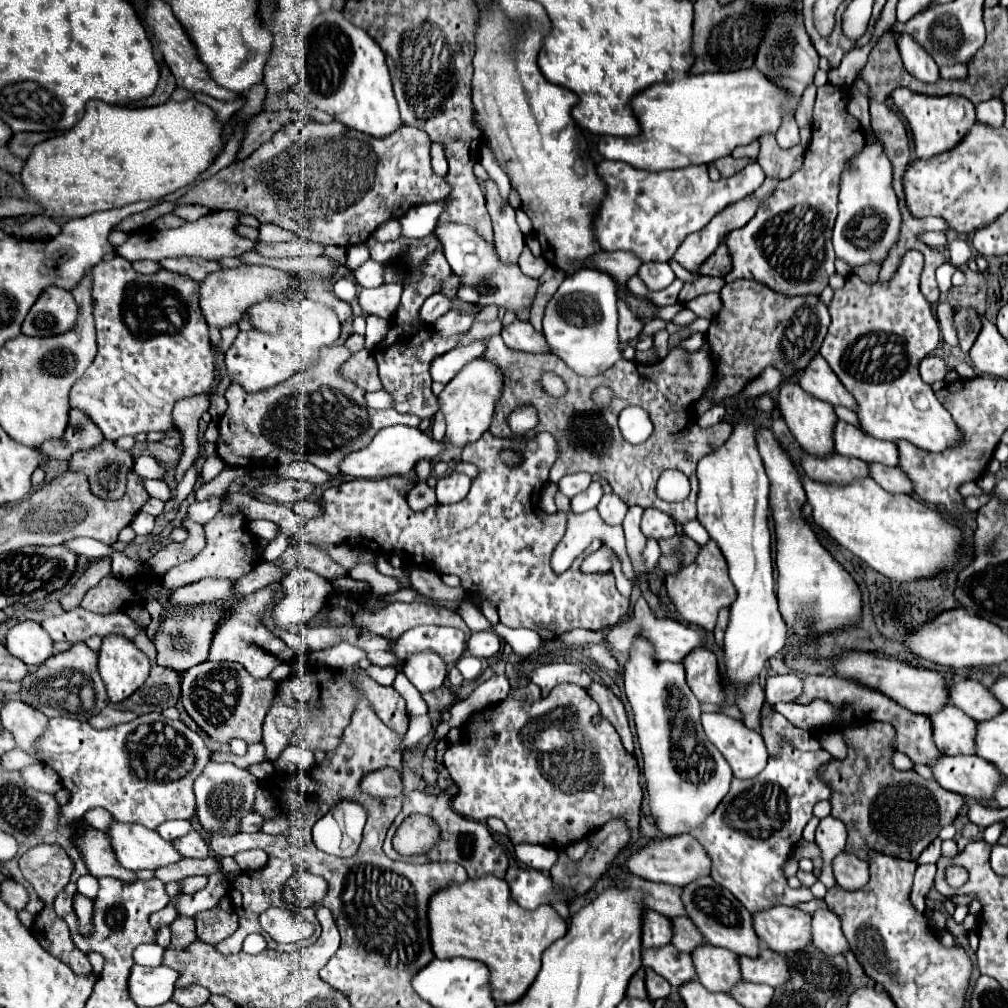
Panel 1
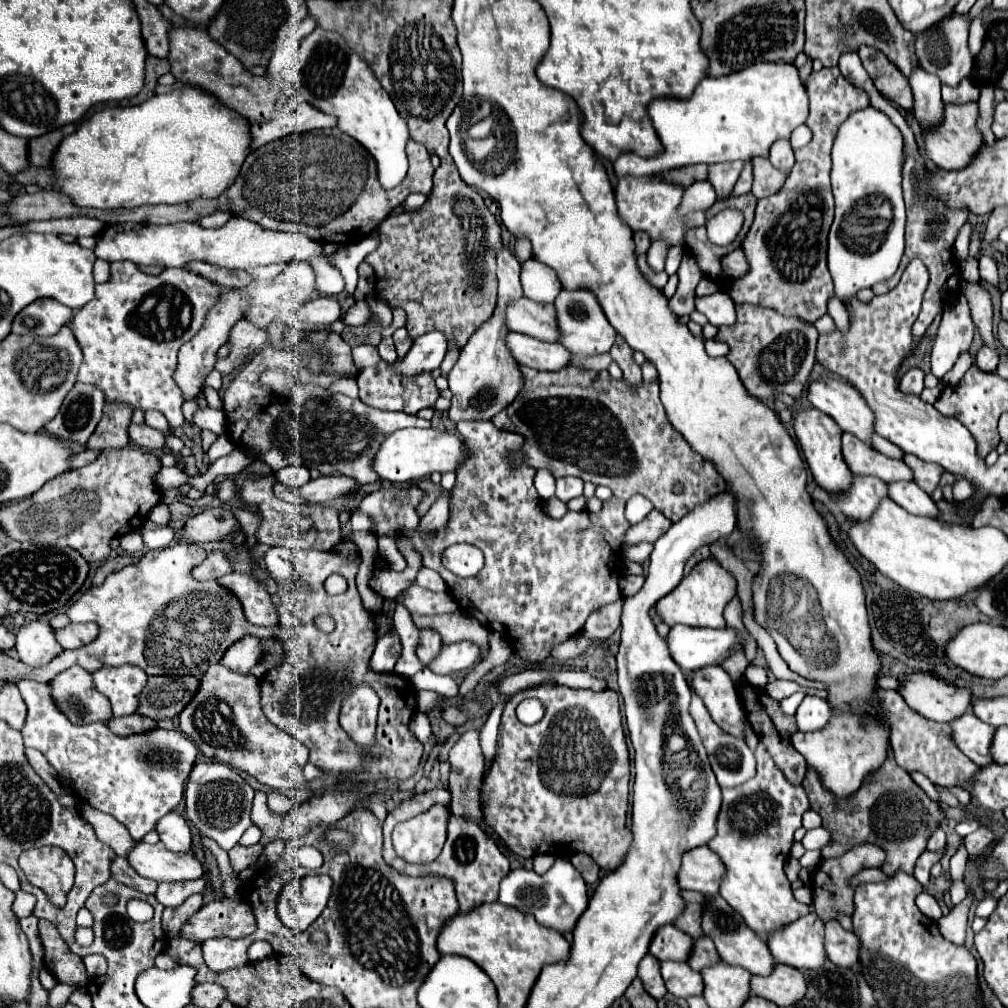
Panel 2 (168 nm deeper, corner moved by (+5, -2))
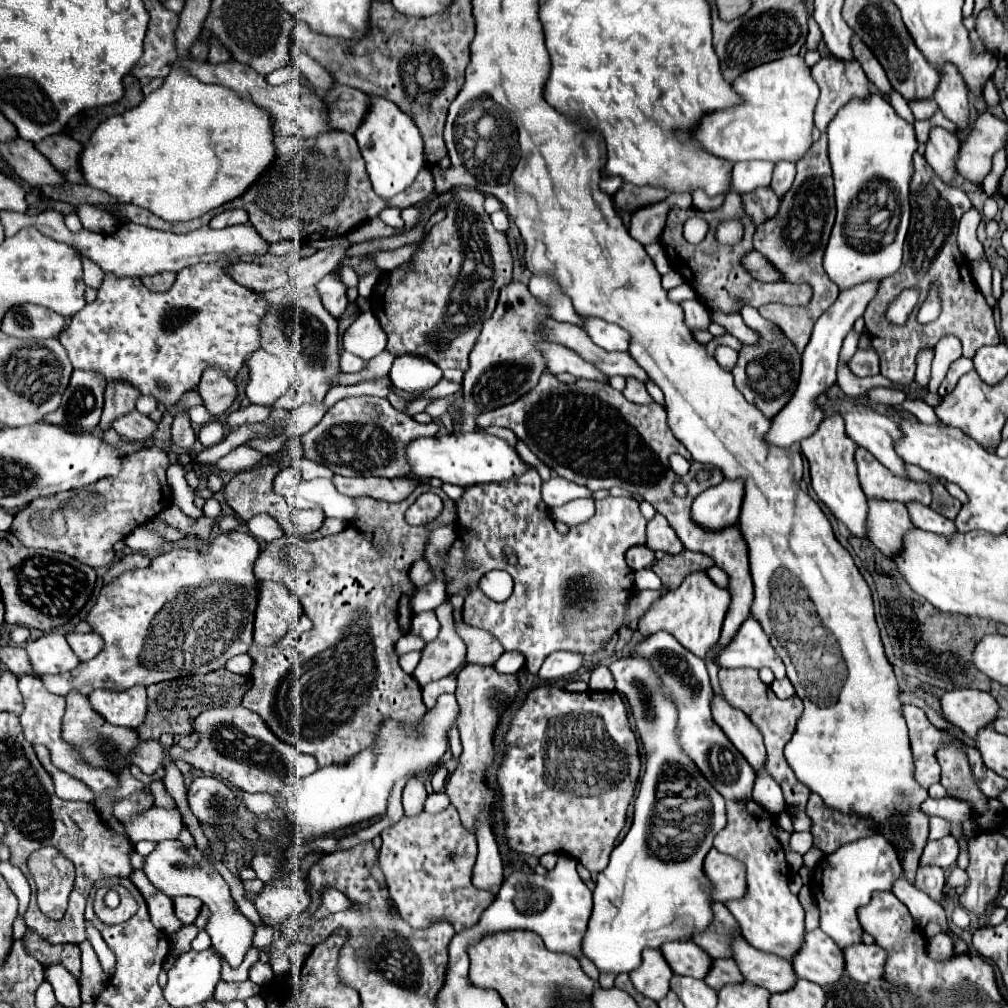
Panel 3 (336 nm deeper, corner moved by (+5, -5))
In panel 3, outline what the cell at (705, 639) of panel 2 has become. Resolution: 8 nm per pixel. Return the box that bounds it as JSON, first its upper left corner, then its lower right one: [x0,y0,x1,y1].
[715,617,785,679]

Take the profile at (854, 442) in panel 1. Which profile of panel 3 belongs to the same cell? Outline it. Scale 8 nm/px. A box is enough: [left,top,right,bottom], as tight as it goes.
[855,447,933,505]

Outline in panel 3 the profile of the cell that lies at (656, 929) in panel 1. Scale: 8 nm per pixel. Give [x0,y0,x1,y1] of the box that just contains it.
[661,941,709,979]

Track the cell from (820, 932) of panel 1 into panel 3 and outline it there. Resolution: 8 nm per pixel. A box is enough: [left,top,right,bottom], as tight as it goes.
[843,945,887,983]

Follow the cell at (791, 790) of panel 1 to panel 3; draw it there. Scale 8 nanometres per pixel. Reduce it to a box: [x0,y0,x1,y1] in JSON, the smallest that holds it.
[715,801,803,959]

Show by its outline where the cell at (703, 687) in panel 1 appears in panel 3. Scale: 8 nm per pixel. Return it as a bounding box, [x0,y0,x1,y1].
[711,693,765,769]

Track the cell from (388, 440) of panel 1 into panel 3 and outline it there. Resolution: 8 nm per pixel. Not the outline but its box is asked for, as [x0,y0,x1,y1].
[405,433,529,487]

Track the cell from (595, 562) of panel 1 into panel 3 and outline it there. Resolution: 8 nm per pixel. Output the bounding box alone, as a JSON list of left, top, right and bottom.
[647,513,683,555]

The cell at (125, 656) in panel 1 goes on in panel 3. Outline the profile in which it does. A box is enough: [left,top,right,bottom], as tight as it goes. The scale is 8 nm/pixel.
[89,687,147,729]

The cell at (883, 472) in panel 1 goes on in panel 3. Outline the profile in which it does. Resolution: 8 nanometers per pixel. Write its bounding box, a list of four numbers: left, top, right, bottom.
[907,501,955,535]

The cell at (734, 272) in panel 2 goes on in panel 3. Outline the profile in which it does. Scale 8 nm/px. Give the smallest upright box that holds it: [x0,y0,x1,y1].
[743,251,779,283]

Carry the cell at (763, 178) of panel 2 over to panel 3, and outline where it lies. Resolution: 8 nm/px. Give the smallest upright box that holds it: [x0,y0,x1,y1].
[743,187,779,225]

